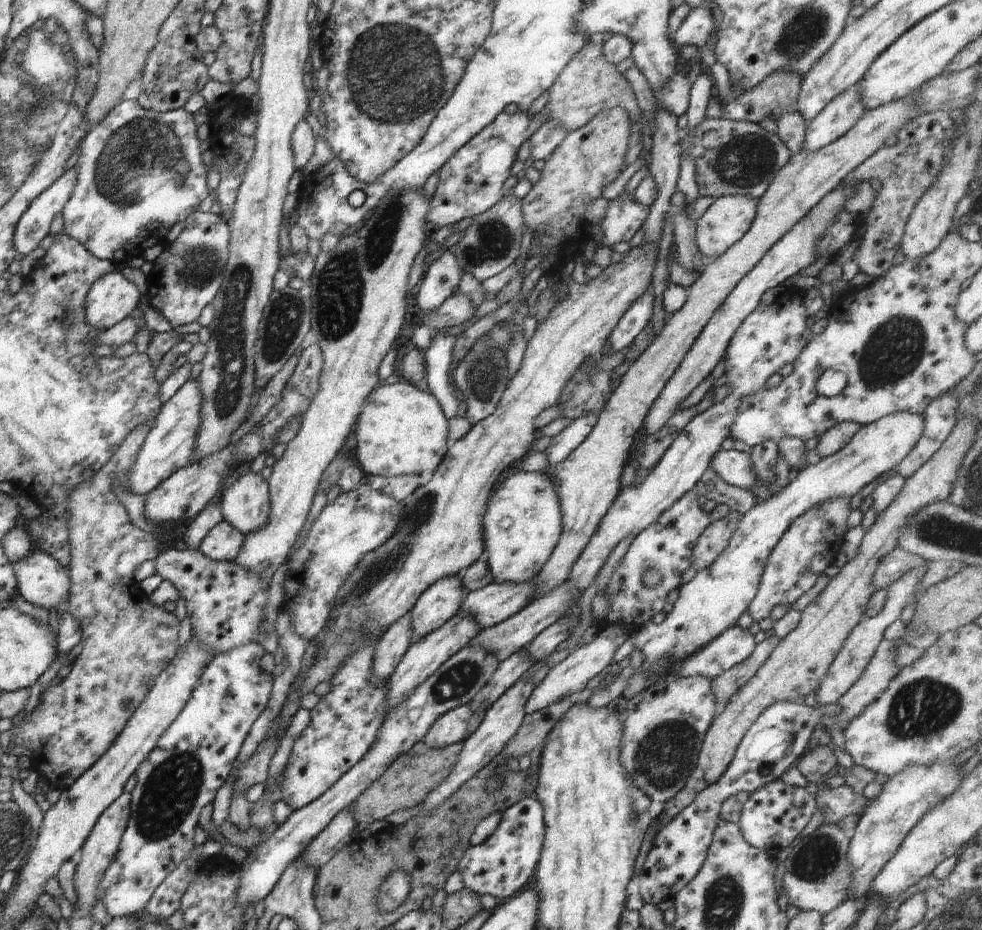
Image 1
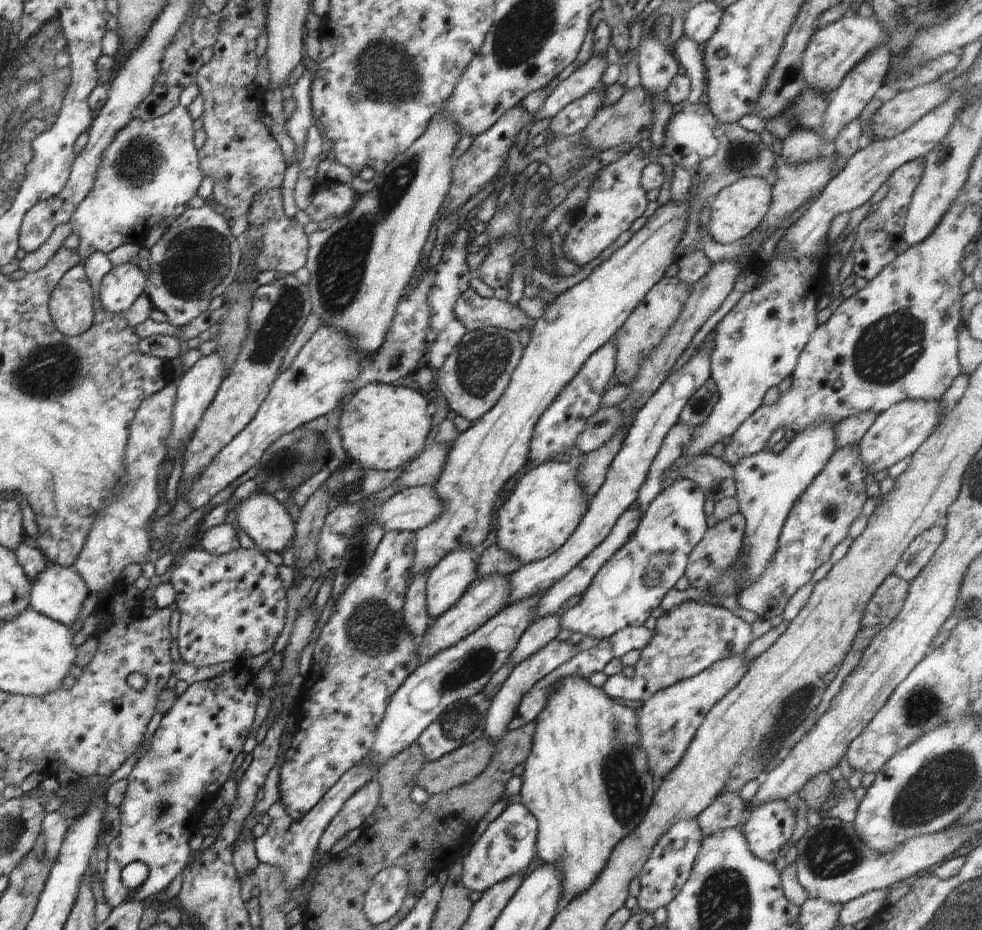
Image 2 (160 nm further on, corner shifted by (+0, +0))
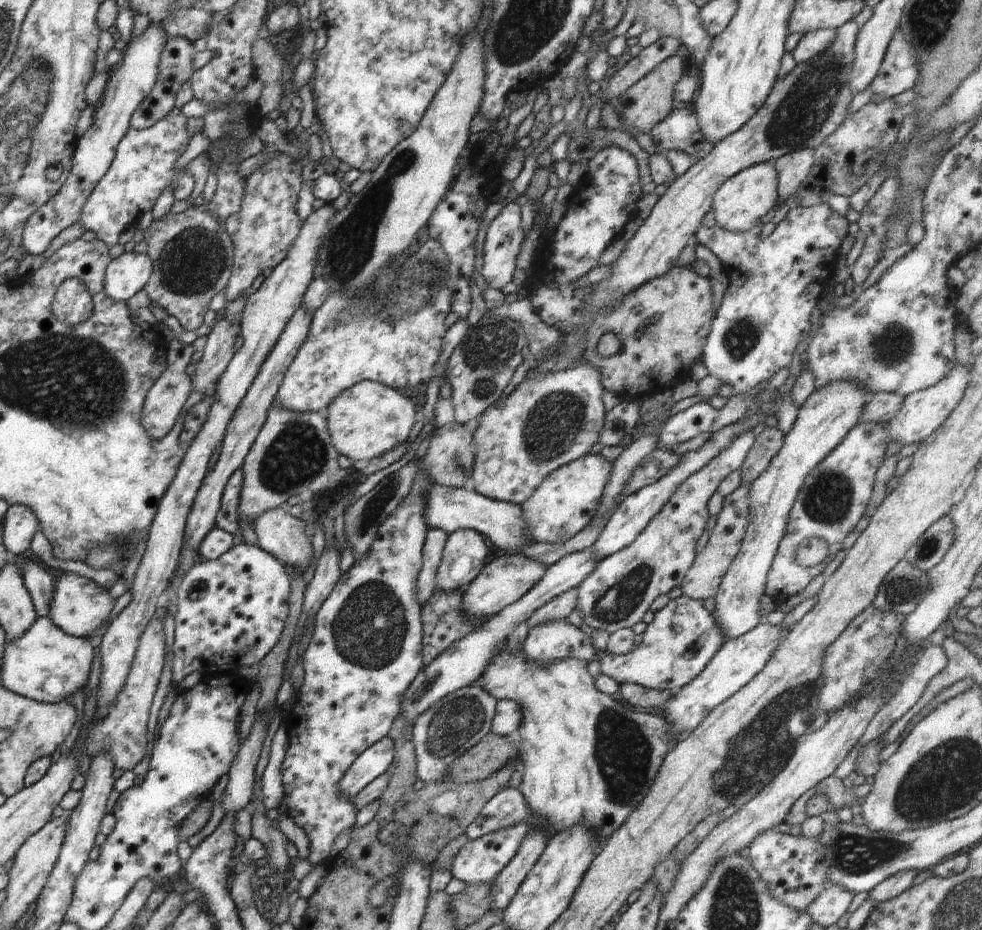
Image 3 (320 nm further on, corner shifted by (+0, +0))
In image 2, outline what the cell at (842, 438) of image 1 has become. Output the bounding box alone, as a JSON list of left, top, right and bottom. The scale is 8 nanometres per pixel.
[835,411,878,448]

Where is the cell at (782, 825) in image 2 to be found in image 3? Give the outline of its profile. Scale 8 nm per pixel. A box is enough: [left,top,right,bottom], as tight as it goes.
[745,829,829,912]

